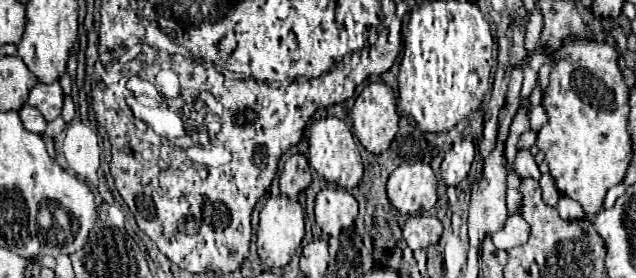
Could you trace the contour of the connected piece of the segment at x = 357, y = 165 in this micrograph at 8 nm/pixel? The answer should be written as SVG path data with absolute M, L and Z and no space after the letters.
M335 116L319 118L311 124L309 130L309 164L317 170L319 176L323 176L327 182L335 182L341 188L355 188L363 176L363 162L357 150L357 144L353 140L351 128Z

